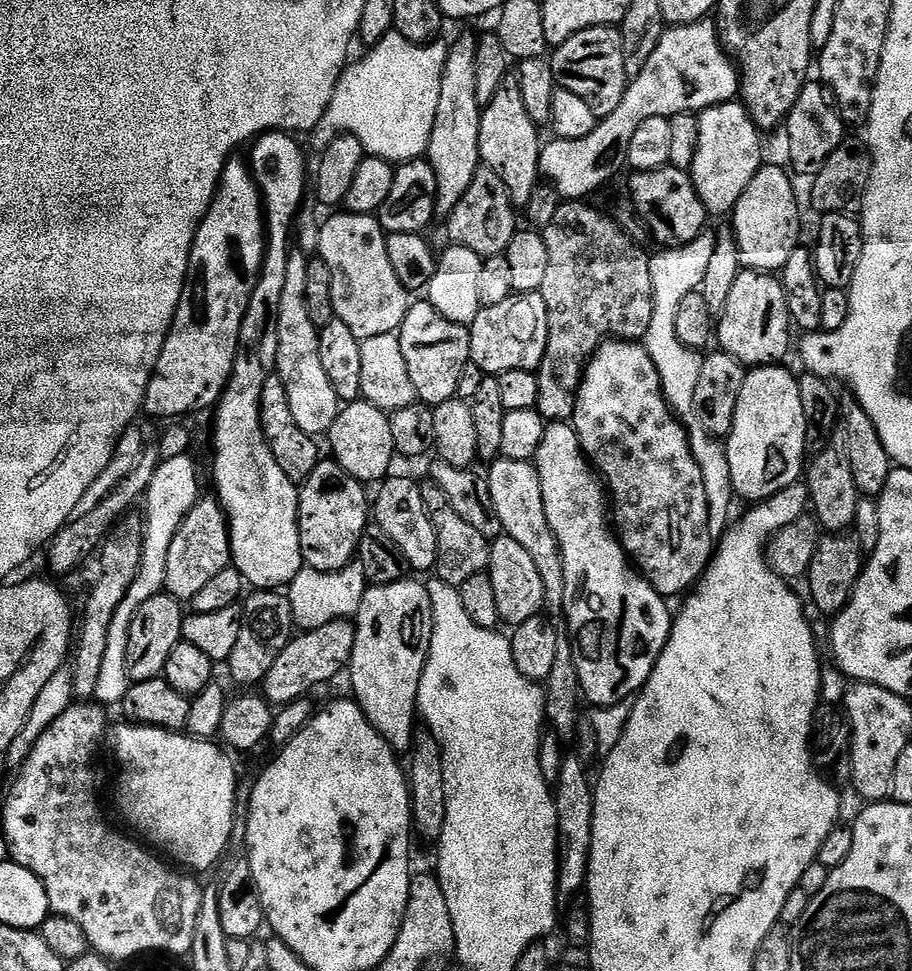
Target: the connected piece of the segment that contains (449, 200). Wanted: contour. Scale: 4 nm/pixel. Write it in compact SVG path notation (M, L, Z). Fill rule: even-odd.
M464 32L448 48L448 57L442 70L438 90L438 114L434 114L434 130L428 143L426 159L432 165L436 179L435 215L446 218L458 206L462 194L470 190L474 174L482 167L480 159L480 113L482 106L474 94L475 35Z

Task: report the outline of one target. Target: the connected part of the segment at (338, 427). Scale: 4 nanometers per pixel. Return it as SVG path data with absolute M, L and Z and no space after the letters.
M361 398L353 404L344 404L326 433L326 439L332 443L331 455L336 463L365 486L383 481L393 471L392 460L395 461L397 455L388 417L389 413L378 410L378 406Z

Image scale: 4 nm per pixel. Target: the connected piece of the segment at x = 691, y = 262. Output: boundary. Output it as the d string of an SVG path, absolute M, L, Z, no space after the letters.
M705 230L698 238L694 238L688 244L660 250L660 253L657 256L653 255L648 262L654 286L654 314L650 318L650 330L645 334L642 343L647 348L654 366L658 370L660 384L664 388L665 400L668 401L673 413L680 418L684 418L684 415L687 417L691 413L694 402L694 386L698 386L698 374L702 370L702 356L697 349L687 348L682 346L682 342L678 342L678 334L674 330L674 318L678 314L678 306L682 302L682 298L686 298L686 294L699 289L702 278L706 274L706 266L710 266L710 254L715 245L715 235L711 231Z

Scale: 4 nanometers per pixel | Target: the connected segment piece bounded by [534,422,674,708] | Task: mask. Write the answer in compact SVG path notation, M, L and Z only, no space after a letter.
M552 422L547 425L542 434L542 446L538 446L536 451L535 466L538 470L538 478L542 482L542 502L546 506L546 518L550 522L550 530L554 530L556 541L560 547L562 554L562 562L566 570L566 598L564 599L563 615L566 619L566 625L571 633L573 654L576 656L578 678L580 679L580 690L585 697L592 696L593 705L596 708L609 708L618 702L635 697L637 693L643 689L646 681L650 678L650 674L654 670L656 660L662 654L662 650L666 646L668 636L672 633L673 613L668 613L669 601L665 597L659 596L652 589L652 585L644 579L643 575L630 563L630 557L621 546L619 539L614 535L613 529L610 527L610 516L606 511L606 488L602 483L601 477L597 475L591 464L588 462L587 456L580 448L580 439L576 433L576 429L568 422Z

